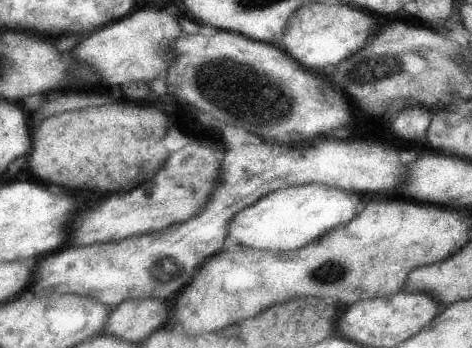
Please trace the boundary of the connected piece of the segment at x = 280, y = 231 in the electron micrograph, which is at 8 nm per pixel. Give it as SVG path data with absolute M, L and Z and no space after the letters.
M302 184L275 190L234 214L228 222L226 236L234 237L240 247L270 252L290 252L302 248L328 230L354 218L360 206L360 195L324 184Z

